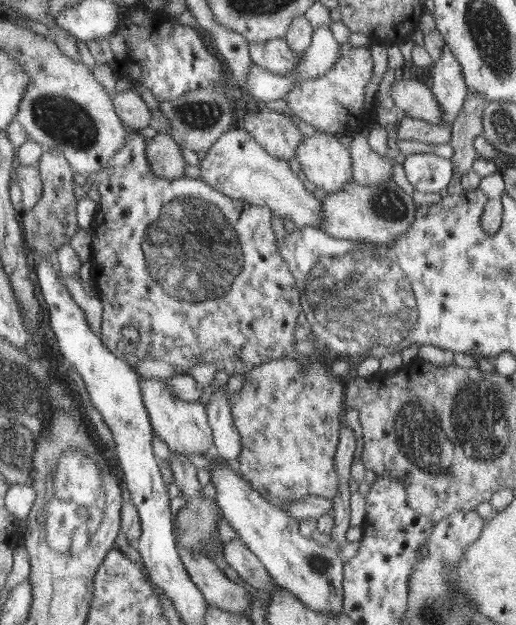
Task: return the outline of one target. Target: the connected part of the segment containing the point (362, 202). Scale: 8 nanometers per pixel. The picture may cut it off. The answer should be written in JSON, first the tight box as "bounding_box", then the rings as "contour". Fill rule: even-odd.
{"bounding_box":[320,178,418,244],"contour":[[[392,178],[386,179],[378,187],[360,186],[352,181],[344,189],[328,193],[325,199],[320,200],[323,204],[320,229],[338,239],[395,244],[399,236],[415,222],[418,204],[412,198]]]}

